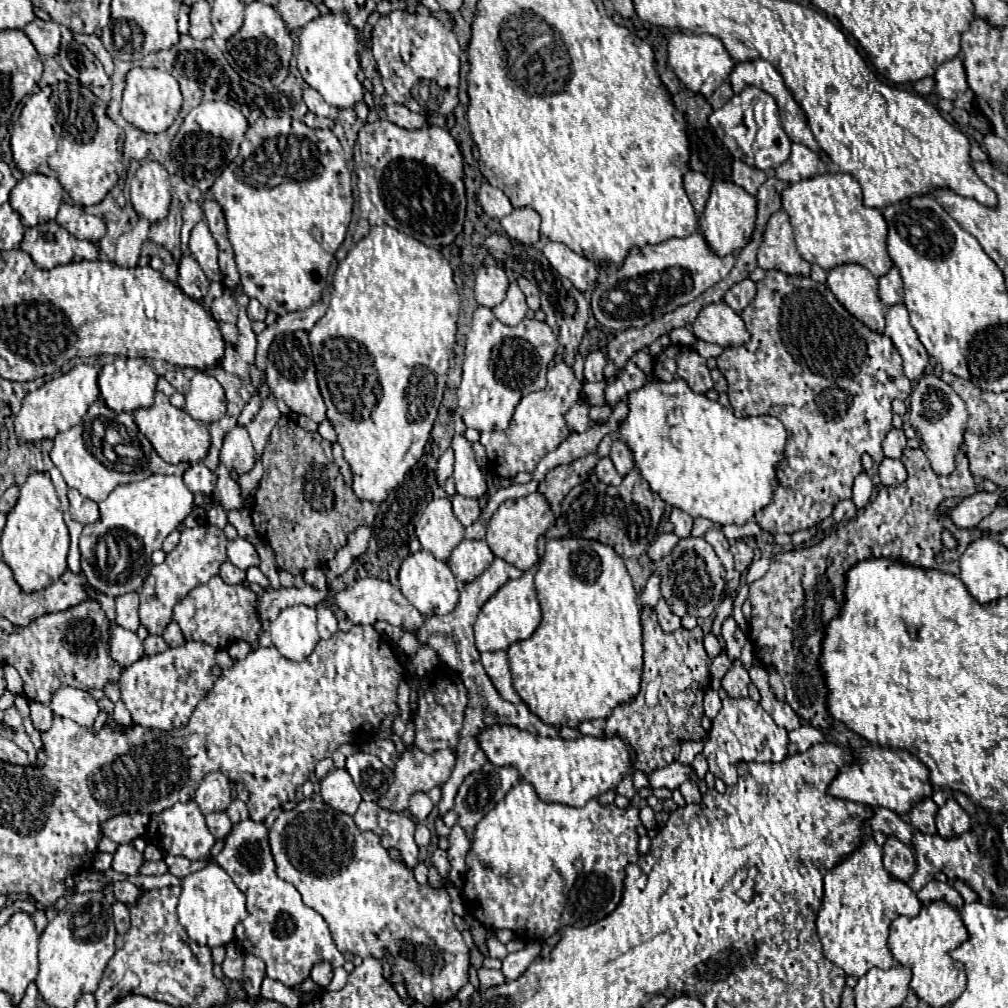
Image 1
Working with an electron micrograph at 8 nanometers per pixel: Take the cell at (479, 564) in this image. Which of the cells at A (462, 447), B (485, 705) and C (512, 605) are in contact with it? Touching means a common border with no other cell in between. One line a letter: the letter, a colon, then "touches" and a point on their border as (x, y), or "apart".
A: apart
B: touches (479, 575)
C: apart

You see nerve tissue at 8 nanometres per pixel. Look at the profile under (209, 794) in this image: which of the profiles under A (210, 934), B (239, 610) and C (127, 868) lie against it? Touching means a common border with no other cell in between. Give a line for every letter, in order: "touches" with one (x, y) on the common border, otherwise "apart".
A: apart
B: apart
C: apart

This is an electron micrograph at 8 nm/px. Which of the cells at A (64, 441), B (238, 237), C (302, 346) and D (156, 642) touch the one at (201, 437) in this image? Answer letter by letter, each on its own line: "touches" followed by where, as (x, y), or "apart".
A: touches (149, 440)
B: apart
C: apart
D: apart

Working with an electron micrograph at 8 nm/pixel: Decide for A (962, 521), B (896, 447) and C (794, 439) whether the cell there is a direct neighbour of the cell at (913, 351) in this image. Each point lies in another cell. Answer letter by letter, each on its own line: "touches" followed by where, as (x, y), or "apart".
A: apart
B: apart
C: touches (901, 357)

